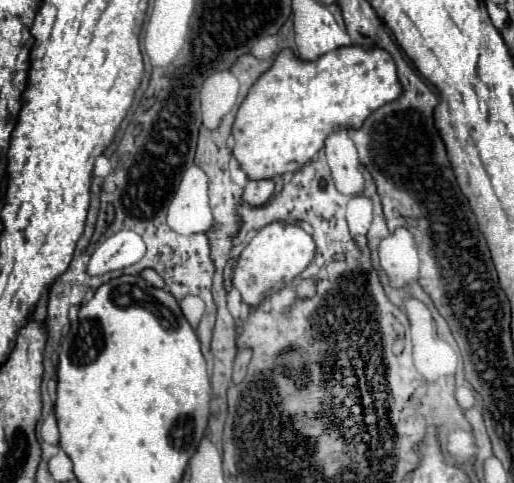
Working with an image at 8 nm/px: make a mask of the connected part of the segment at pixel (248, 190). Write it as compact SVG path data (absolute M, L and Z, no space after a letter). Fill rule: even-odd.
M250 180L244 188L246 204L266 204L274 194L274 180Z

